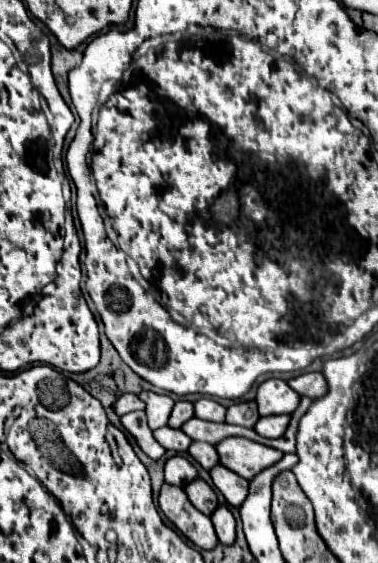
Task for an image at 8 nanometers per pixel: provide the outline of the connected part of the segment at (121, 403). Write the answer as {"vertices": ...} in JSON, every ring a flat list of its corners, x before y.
{"vertices":[[121,394,115,402,115,414,117,416,123,416,127,412,133,412,133,410,143,410,143,402,139,400,139,396,135,394]]}

